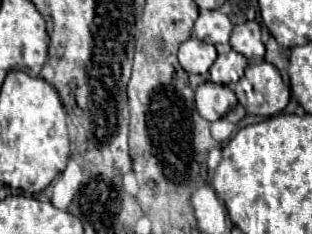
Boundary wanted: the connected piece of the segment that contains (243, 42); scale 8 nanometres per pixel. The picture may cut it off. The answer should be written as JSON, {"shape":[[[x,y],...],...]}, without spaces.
{"shape":[[[245,22],[233,28],[231,34],[231,48],[239,54],[243,54],[247,60],[263,58],[265,46],[261,42],[261,28],[257,22]]]}

